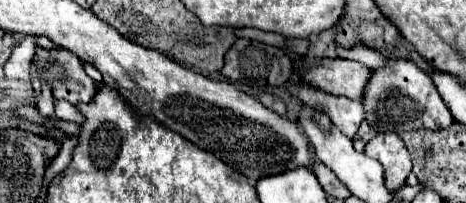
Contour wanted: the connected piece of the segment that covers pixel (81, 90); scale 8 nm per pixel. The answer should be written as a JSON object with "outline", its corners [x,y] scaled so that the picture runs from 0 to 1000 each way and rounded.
{"outline":[[[75,232],[75,271],[67,291],[67,320],[84,360],[97,360],[101,330],[114,340],[118,320],[127,320],[135,340],[135,379],[118,389],[109,409],[118,488],[139,488],[157,517],[165,517],[170,498],[187,507],[191,488],[200,488],[208,409],[187,379],[174,300],[152,251],[139,251],[139,241],[101,251],[92,232]]]}

